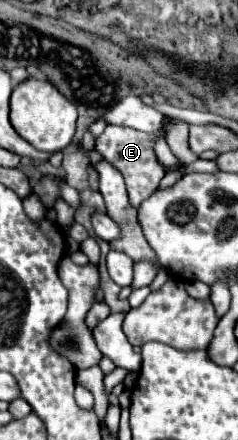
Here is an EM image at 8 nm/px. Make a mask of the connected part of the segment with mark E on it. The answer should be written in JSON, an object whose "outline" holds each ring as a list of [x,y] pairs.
{"outline":[[[114,125],[106,127],[104,133],[96,139],[96,151],[122,173],[122,177],[126,181],[130,201],[132,201],[134,207],[138,207],[152,191],[156,191],[158,185],[160,185],[160,179],[164,177],[164,169],[158,163],[156,155],[154,155],[154,149],[152,149],[154,141],[156,141],[154,135],[148,135],[148,133],[142,133],[142,131],[136,131],[136,129],[114,127]]]}

